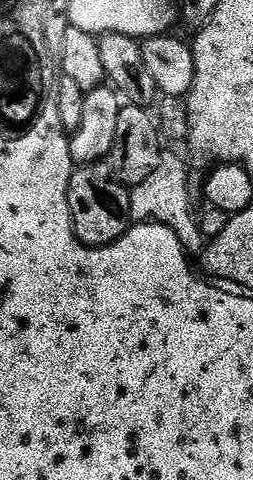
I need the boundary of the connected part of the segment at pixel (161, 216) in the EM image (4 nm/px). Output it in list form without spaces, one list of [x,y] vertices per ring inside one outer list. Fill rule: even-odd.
[[[162,154],[159,165],[139,185],[129,191],[129,217],[134,224],[158,223],[175,233],[183,245],[185,254],[197,257],[207,246],[201,232],[198,216],[193,215],[193,199],[189,196],[189,171],[177,155]]]

